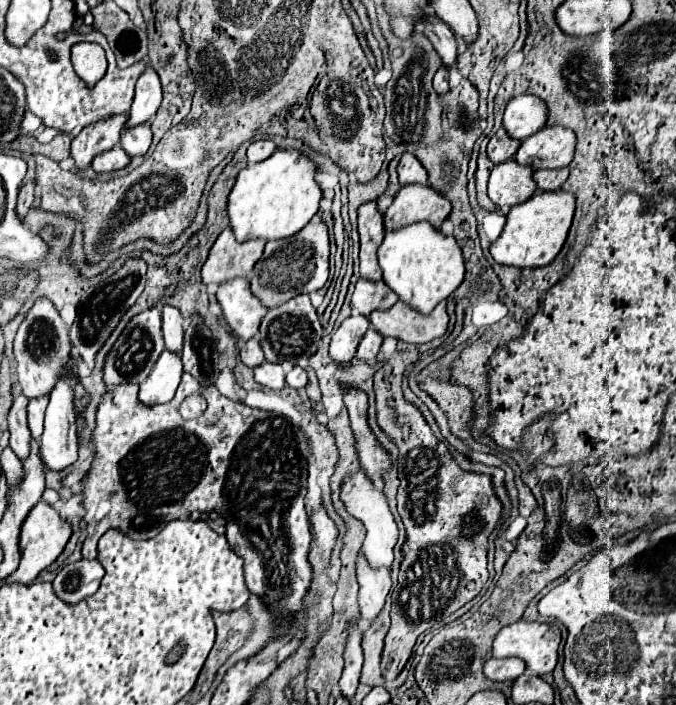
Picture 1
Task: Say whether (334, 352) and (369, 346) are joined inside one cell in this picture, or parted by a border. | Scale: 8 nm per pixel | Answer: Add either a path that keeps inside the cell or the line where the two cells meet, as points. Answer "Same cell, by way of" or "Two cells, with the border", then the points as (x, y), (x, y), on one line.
Two cells, with the border (356, 356), (356, 351), (359, 342), (367, 333), (367, 330), (370, 328), (370, 325)

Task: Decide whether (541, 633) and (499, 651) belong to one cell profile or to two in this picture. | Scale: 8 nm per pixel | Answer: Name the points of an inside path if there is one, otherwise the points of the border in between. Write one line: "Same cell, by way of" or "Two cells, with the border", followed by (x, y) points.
Same cell, by way of (522, 640)

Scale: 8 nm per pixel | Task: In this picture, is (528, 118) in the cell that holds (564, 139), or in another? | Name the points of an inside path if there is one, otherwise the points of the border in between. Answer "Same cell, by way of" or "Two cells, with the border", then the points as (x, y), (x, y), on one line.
Two cells, with the border (521, 141), (532, 136), (541, 128), (545, 128), (546, 125)

